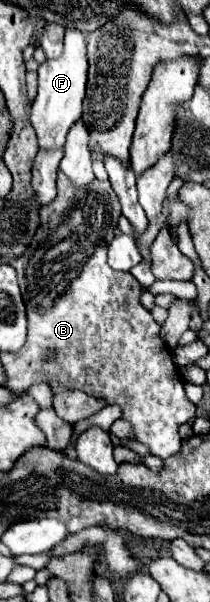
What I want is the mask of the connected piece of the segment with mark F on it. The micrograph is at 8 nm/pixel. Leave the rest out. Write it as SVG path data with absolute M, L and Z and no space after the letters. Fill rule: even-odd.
M65 31L65 49L57 59L47 59L39 65L39 91L31 109L31 125L37 131L39 147L53 149L65 143L67 131L81 119L81 103L85 97L87 85L87 41L81 31Z

